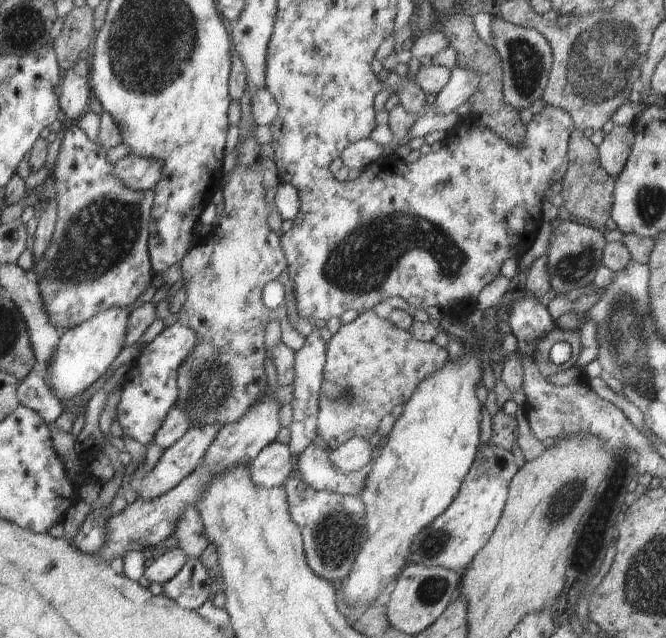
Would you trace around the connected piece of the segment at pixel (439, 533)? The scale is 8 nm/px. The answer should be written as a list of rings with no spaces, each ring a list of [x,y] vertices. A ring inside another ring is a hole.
[[[488,444],[480,445],[452,504],[436,520],[432,520],[432,524],[414,536],[410,544],[408,564],[447,568],[462,576],[463,570],[488,544],[490,536],[498,526],[508,500],[510,483],[518,471],[511,451],[500,447],[490,448]]]

